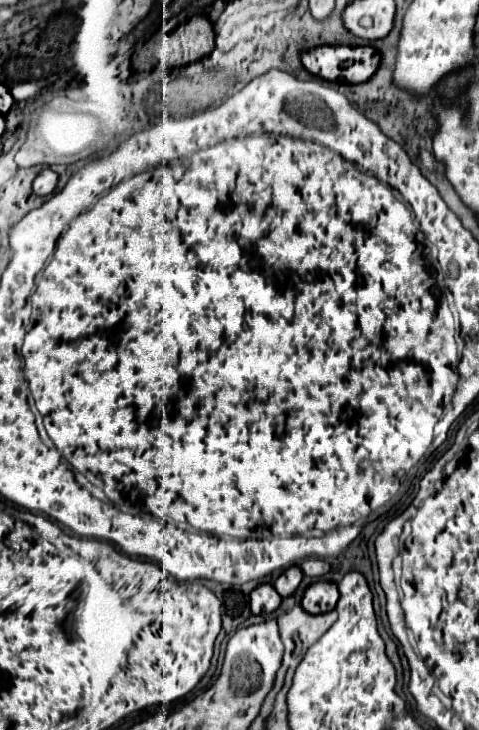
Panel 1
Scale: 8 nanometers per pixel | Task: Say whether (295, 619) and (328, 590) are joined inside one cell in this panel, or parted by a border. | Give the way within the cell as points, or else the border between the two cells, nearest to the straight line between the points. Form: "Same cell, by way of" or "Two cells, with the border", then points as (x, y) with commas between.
Two cells, with the border (300, 605), (303, 607), (303, 610), (305, 612), (314, 615), (326, 614), (327, 612), (332, 612), (334, 609), (336, 609)

